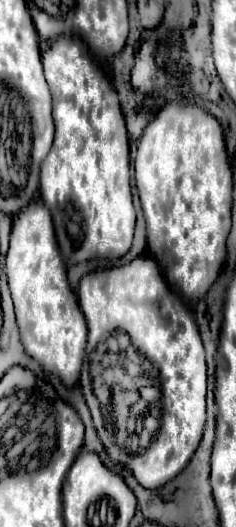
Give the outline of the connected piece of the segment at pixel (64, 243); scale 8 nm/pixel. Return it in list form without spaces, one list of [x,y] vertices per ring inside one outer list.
[[[62,36],[42,54],[46,82],[52,92],[52,118],[56,126],[54,144],[40,172],[40,194],[52,214],[56,240],[66,262],[86,262],[92,258],[122,258],[132,244],[134,206],[130,192],[130,156],[124,116],[116,98],[116,90],[94,64],[88,48],[74,36]]]

